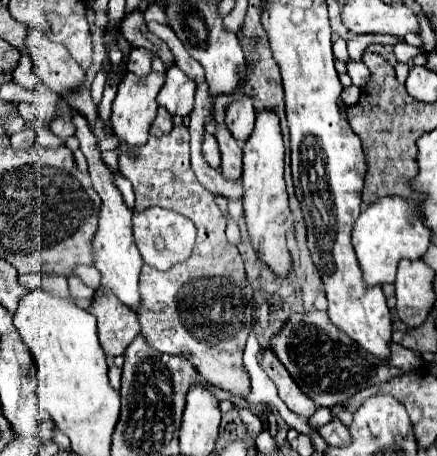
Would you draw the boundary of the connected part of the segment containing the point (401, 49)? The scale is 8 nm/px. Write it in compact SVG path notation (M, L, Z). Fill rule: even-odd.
M398 41L398 43L394 45L394 55L396 55L396 59L398 59L400 63L410 63L418 53L420 53L420 49L408 45L406 41Z

